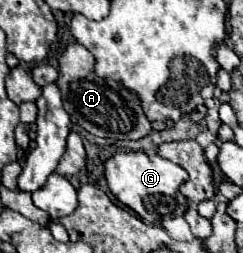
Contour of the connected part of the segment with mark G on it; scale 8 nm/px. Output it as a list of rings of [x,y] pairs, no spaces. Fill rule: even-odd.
[[[128,151],[128,153],[116,153],[106,161],[106,181],[112,191],[112,195],[126,207],[130,207],[134,213],[138,213],[148,223],[162,223],[164,219],[182,217],[188,209],[188,199],[180,193],[180,185],[186,183],[188,173],[168,161],[160,155],[146,155],[142,151]]]

